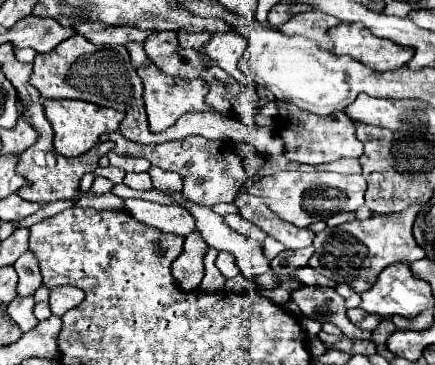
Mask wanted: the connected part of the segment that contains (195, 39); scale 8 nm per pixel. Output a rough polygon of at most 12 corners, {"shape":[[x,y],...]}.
{"shape":[[177,30],[179,42],[187,48],[203,50],[209,32]]}

